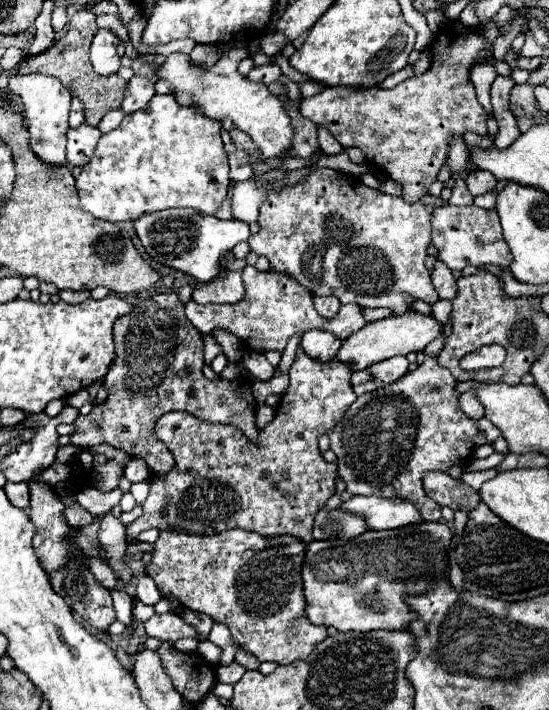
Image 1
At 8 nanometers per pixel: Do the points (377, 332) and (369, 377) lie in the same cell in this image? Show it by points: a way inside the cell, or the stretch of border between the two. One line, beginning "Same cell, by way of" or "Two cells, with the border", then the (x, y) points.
Two cells, with the border (353, 371), (364, 370), (364, 368), (367, 368), (372, 364), (376, 364), (376, 362), (389, 360), (390, 358), (400, 356), (406, 357)

